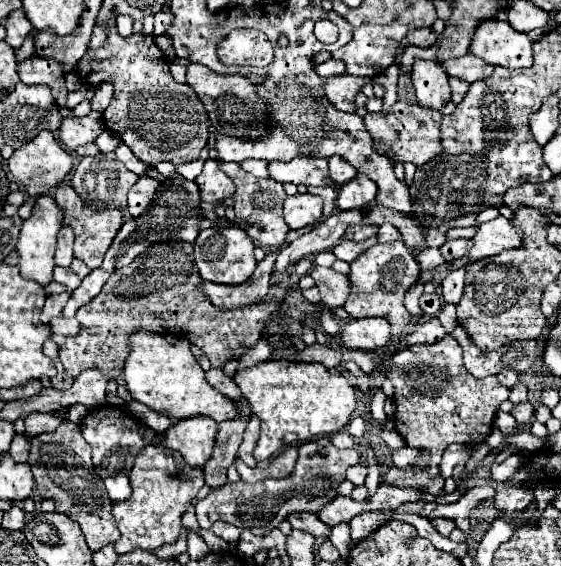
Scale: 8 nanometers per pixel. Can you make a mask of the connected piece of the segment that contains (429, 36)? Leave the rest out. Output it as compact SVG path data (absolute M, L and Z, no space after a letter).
M418 28L412 30L410 34L406 34L406 38L402 38L402 44L396 52L396 65L400 68L402 66L402 52L408 46L418 46L418 48L430 48L436 44L436 32L432 28Z

